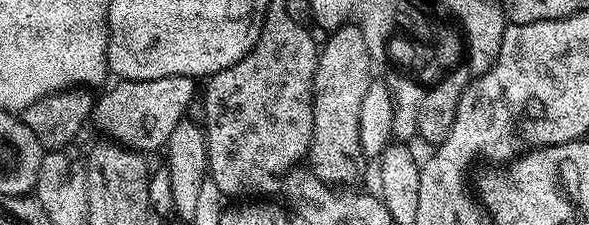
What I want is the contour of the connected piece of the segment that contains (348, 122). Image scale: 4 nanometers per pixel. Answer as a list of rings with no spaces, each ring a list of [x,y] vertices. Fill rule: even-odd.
[[[347,23],[333,30],[319,50],[313,79],[313,141],[308,165],[318,179],[335,187],[351,184],[354,177],[356,159],[361,154],[360,110],[368,87],[374,83],[372,68],[374,62],[368,55],[367,39],[359,24]]]

